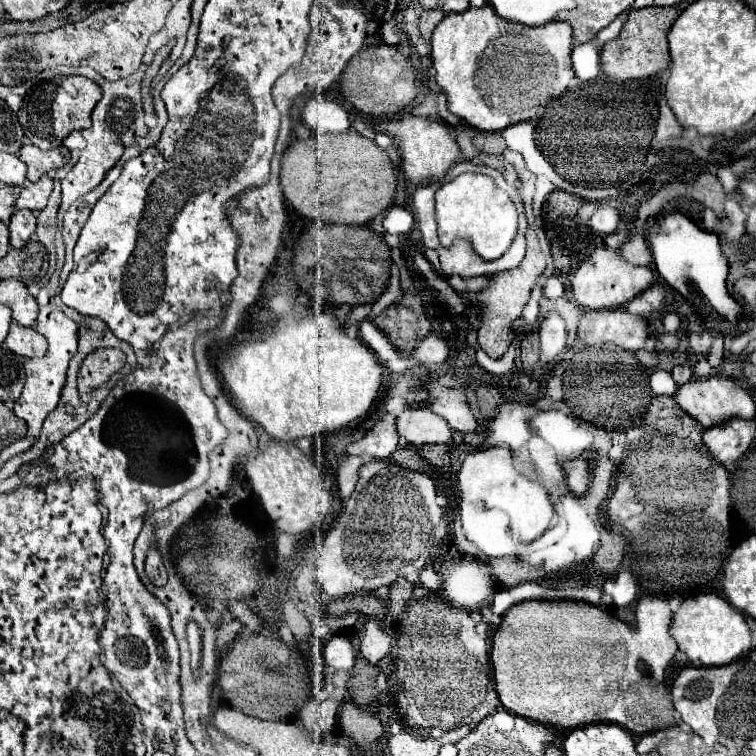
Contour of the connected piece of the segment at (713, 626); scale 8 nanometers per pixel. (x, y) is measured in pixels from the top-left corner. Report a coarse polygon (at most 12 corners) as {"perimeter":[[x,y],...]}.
{"perimeter":[[715,593],[685,599],[671,635],[699,667],[751,651],[745,615]]}

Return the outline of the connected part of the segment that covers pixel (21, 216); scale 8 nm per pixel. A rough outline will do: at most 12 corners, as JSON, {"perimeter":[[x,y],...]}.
{"perimeter":[[17,209],[9,221],[11,247],[35,233],[35,213]]}

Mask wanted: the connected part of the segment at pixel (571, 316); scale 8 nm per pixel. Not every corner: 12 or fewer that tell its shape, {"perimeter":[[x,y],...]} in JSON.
{"perimeter":[[542,298],[540,316],[558,311],[566,322],[570,344],[577,339],[581,311],[564,298]]}

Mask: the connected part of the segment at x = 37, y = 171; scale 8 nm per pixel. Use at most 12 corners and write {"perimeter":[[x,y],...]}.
{"perimeter":[[35,145],[21,147],[21,159],[29,167],[27,179],[59,169],[69,161],[69,149],[51,151]]}

